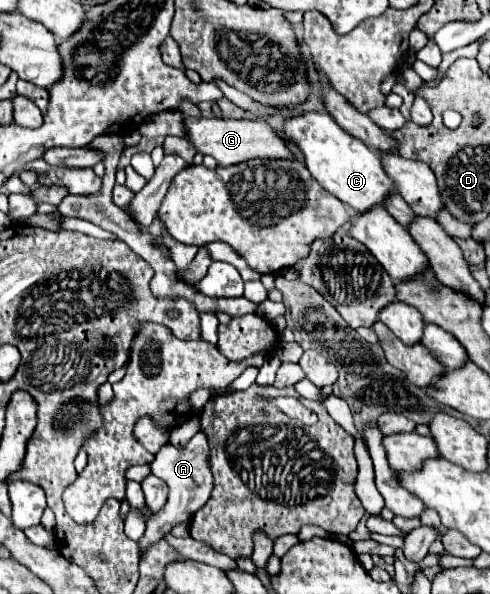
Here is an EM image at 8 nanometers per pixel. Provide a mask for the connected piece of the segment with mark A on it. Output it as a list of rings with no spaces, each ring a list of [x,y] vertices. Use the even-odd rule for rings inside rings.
[[[203,432],[196,433],[183,447],[175,447],[167,441],[157,451],[157,455],[151,463],[151,473],[161,477],[169,485],[169,499],[167,499],[167,507],[163,507],[159,513],[155,513],[155,519],[147,521],[147,531],[145,531],[143,539],[139,541],[141,551],[143,551],[143,547],[149,547],[151,543],[159,541],[165,533],[169,533],[173,525],[189,523],[193,519],[195,511],[199,511],[199,507],[203,507],[207,503],[207,499],[211,495],[213,479],[211,479],[211,471],[207,467],[206,435]]]

